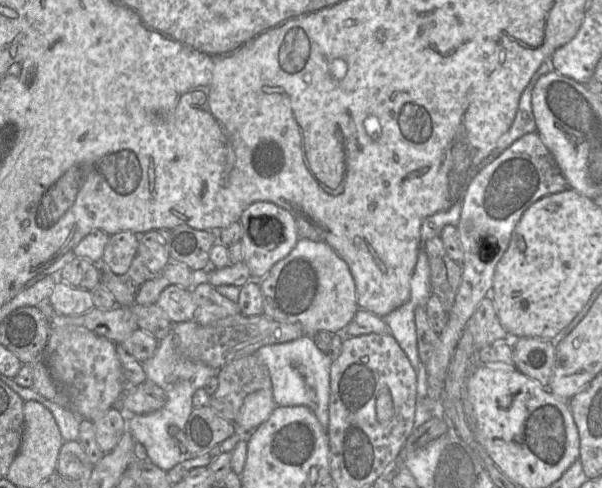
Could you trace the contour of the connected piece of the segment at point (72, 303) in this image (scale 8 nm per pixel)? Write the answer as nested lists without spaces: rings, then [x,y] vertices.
[[[63,281],[55,284],[49,299],[58,313],[68,316],[80,315],[94,308],[90,291],[73,287]]]

